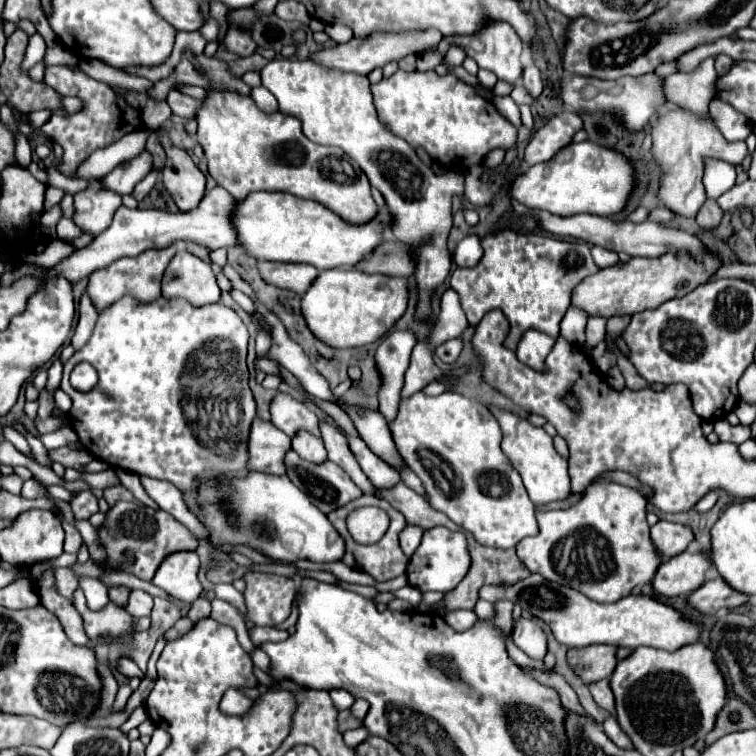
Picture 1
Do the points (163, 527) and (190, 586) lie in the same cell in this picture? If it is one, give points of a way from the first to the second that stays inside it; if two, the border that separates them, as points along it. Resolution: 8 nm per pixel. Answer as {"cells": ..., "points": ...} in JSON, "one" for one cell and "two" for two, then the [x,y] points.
{"cells":"two","points":[[151,581],[159,567],[164,563],[164,560],[169,558],[169,555],[185,551],[196,552]]}

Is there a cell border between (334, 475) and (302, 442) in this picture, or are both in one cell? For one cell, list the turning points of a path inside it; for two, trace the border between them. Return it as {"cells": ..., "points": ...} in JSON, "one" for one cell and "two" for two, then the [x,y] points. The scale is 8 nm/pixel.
{"cells":"two","points":[[291,448],[293,448],[303,459],[312,462],[322,463],[323,461],[328,460]]}

